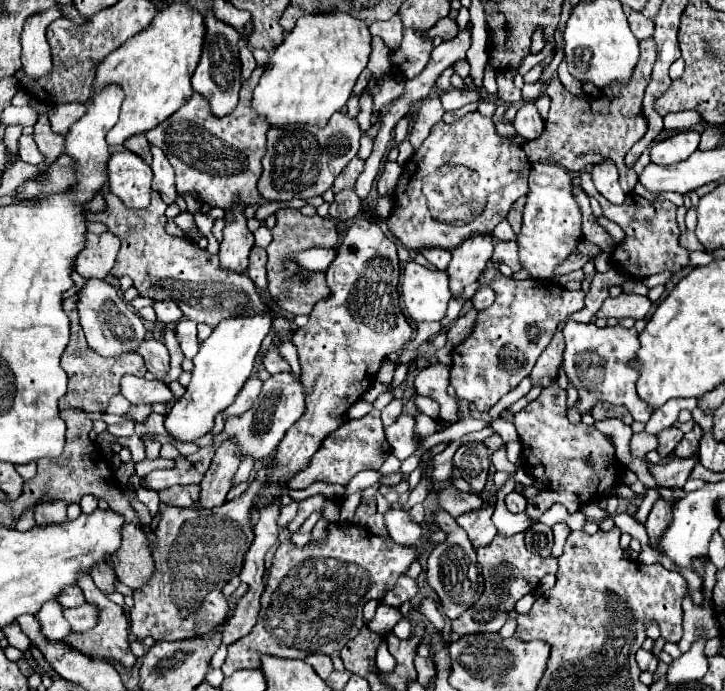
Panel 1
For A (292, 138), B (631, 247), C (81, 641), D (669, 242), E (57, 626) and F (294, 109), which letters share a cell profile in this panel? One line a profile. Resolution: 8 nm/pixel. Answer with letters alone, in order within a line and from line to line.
A
B D
C
E
F

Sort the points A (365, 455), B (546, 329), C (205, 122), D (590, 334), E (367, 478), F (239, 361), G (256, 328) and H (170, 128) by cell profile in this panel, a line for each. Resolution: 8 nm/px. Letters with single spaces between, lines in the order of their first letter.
A
B
C H
D
E
F G

